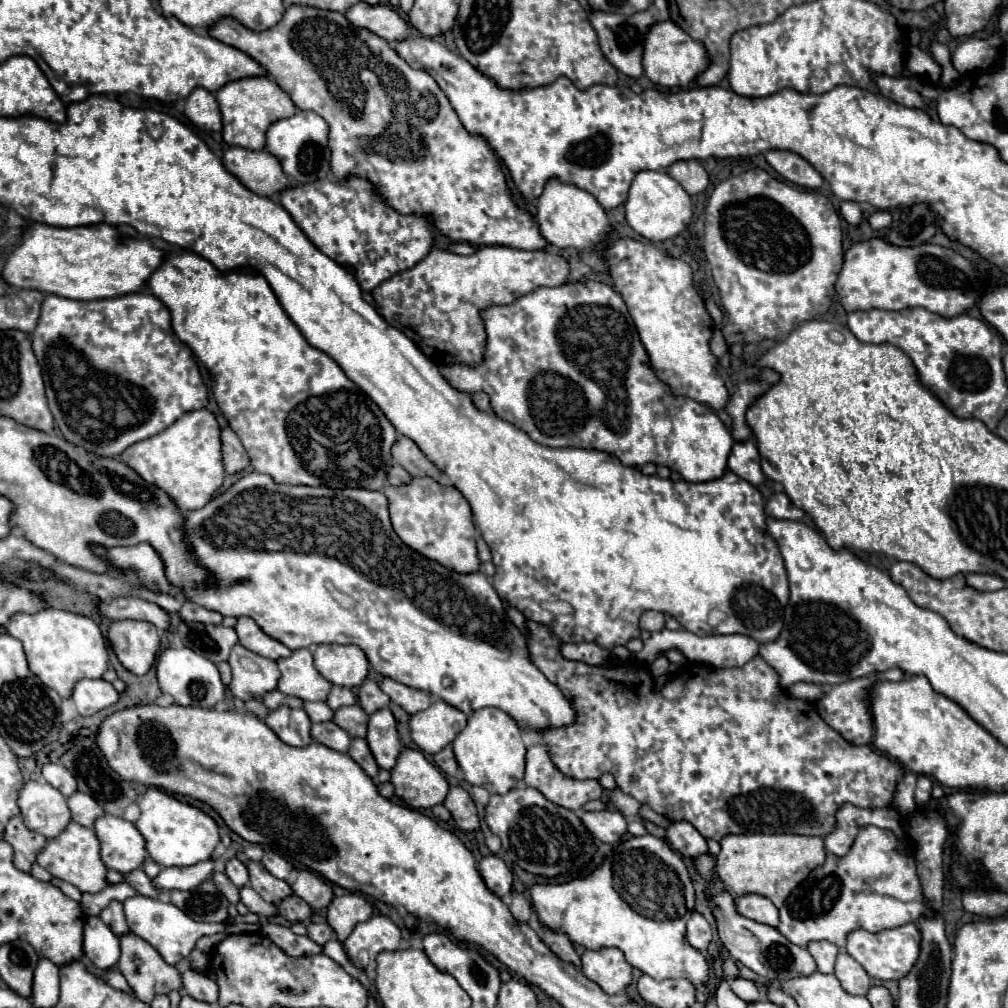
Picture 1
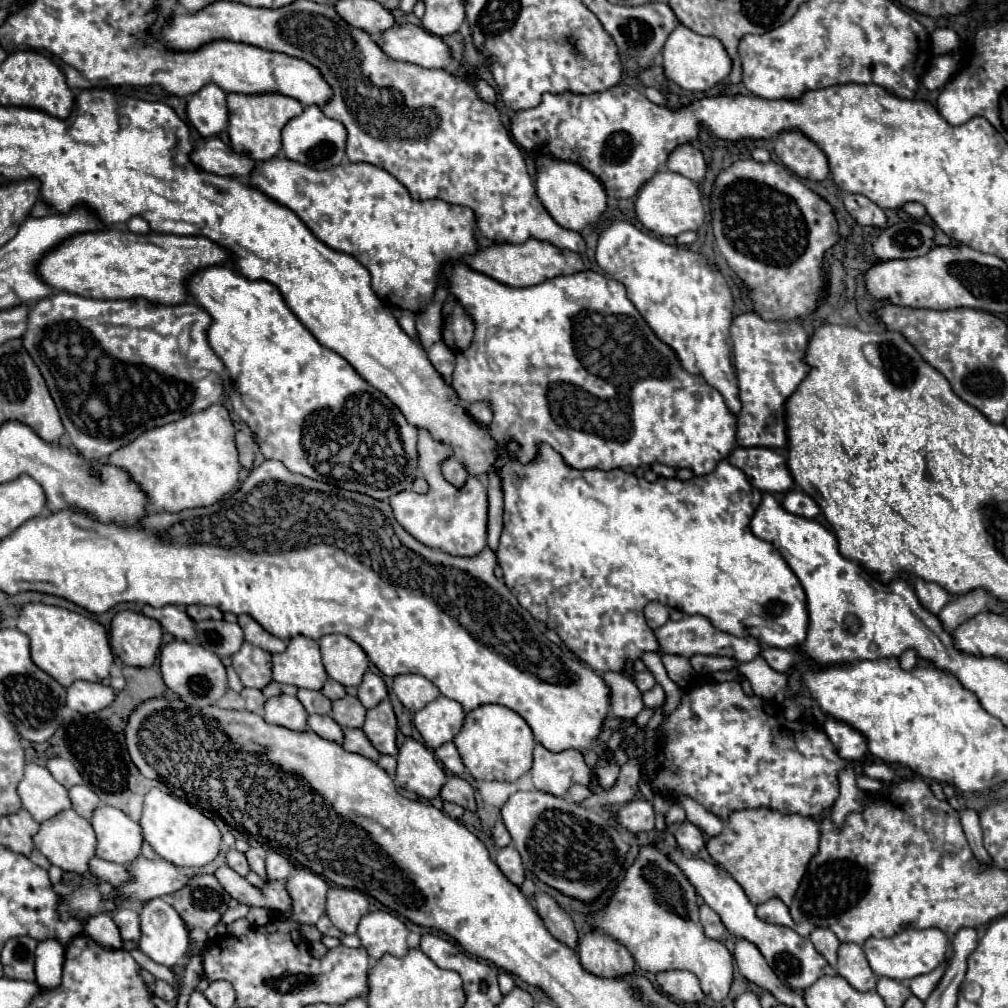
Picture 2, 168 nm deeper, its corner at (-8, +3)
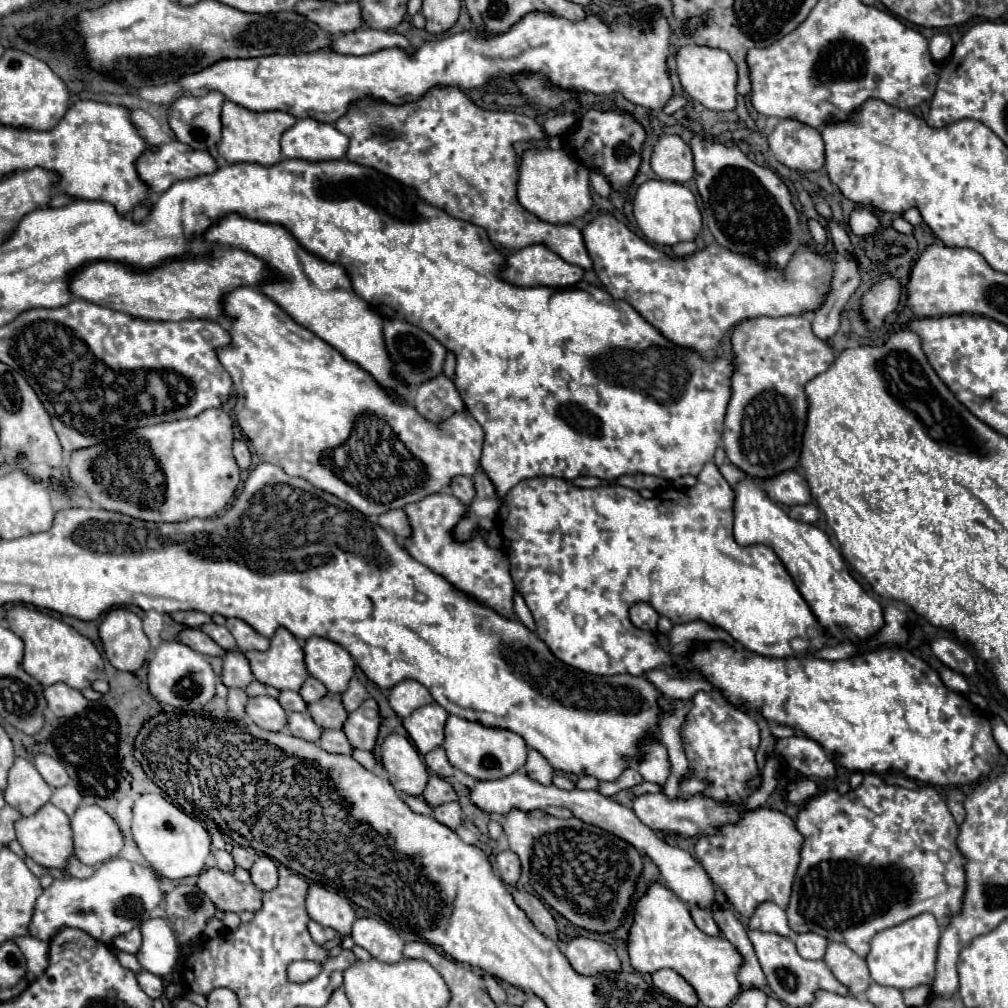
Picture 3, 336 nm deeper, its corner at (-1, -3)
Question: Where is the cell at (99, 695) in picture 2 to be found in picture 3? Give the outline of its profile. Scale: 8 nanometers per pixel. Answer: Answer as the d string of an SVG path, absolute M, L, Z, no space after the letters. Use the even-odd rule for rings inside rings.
M53 683L43 689L43 695L47 699L47 707L57 715L57 717L71 717L83 711L87 707L87 699L81 695L81 691L71 689L65 683Z

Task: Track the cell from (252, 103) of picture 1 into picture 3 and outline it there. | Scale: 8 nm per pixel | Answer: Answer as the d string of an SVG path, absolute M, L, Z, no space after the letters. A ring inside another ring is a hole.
M233 101L223 103L221 111L221 121L223 121L223 135L217 145L219 155L227 163L259 163L259 165L277 165L283 155L281 155L281 135L295 125L295 117L283 111L265 111L265 113L255 113L249 111Z

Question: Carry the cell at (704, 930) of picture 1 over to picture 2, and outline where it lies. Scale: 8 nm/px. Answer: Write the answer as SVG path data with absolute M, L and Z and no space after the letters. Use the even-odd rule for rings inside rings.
M708 905L700 907L700 923L702 923L704 935L708 939L720 939L724 935L724 931L726 931L726 927L720 921L720 917Z

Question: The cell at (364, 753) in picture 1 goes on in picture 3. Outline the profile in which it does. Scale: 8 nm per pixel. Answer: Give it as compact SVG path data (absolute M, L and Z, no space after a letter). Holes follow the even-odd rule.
M333 729L321 731L319 747L323 747L329 753L343 753L343 755L351 753L351 745L347 743L347 737L343 735L343 731L333 731Z

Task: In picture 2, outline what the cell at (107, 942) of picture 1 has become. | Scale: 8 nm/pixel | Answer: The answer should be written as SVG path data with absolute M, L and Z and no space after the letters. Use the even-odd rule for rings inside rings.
M100 913L104 917L90 917L84 925L84 933L96 941L98 945L102 945L104 949L122 949L122 937L120 931L116 927L116 923L112 921L112 917L108 913Z

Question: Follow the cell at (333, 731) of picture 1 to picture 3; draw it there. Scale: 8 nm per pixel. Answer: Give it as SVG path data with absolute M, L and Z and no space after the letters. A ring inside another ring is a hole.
M289 713L287 729L291 735L305 739L305 741L317 741L321 735L321 727L307 713Z

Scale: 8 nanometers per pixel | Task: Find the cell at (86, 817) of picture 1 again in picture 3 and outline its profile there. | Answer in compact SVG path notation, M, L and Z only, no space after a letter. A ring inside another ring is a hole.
M65 785L65 787L59 787L53 791L51 795L51 803L55 807L59 807L61 811L65 811L69 817L75 813L75 809L81 805L81 795L79 791L73 787L73 785Z

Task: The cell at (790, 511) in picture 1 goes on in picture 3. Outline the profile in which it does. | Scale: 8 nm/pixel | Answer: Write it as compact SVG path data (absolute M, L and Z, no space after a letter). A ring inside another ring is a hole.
M793 505L789 517L803 523L815 523L819 519L819 509L815 505Z

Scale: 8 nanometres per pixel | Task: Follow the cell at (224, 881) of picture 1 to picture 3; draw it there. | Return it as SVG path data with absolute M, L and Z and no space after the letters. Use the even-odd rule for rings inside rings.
M217 867L205 869L197 879L197 887L221 911L255 913L261 907L261 891L257 891L253 883L239 883L231 873L223 873Z

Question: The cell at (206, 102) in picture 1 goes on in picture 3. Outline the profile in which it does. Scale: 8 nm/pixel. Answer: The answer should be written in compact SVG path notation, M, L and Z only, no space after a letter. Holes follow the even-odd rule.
M209 91L203 97L183 95L169 109L175 137L195 151L209 151L221 139L221 105L225 97Z

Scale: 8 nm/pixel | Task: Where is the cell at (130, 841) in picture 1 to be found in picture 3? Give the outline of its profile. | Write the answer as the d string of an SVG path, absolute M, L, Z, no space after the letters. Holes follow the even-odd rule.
M85 805L71 817L73 831L73 853L75 857L91 867L117 857L123 849L123 835L117 823L101 807Z

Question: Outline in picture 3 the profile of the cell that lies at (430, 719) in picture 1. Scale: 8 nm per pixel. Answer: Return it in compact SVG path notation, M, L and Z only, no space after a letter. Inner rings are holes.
M437 703L421 707L403 719L403 727L407 729L411 741L417 751L425 755L443 743L443 727L447 721L447 711Z

